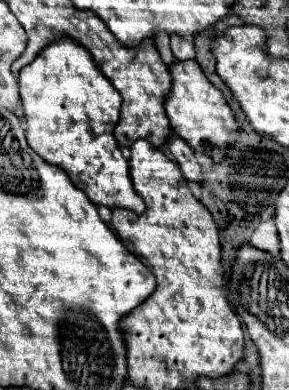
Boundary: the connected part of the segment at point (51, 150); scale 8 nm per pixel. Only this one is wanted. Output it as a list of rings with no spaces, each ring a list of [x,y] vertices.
[[[58,38],[48,48],[44,48],[30,64],[26,64],[18,74],[20,98],[26,116],[26,138],[28,146],[42,156],[48,164],[60,166],[94,204],[104,204],[108,208],[128,208],[134,212],[144,210],[144,202],[136,194],[128,174],[128,160],[124,158],[112,130],[120,114],[120,94],[108,78],[100,72],[90,52],[72,38]]]

